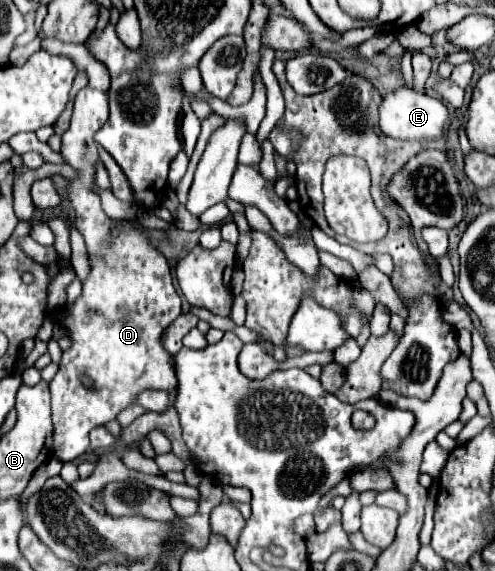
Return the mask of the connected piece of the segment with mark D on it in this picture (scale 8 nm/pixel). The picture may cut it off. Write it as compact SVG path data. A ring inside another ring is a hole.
M84 87L78 91L74 99L74 111L70 129L62 135L62 157L68 165L72 165L80 177L70 183L68 195L76 209L76 225L78 231L84 235L88 253L90 253L90 265L92 271L88 275L88 281L82 285L82 295L78 301L68 307L64 313L58 315L58 323L66 325L68 335L72 337L72 347L64 351L60 369L50 381L50 393L52 393L52 417L54 417L54 455L62 461L74 461L82 453L88 451L88 433L104 423L110 423L118 417L120 411L132 407L142 391L164 391L168 395L176 395L178 383L174 370L174 357L162 347L160 335L168 323L172 323L180 313L180 297L174 289L170 267L162 253L158 253L150 243L148 237L142 235L138 229L134 229L126 221L114 221L110 219L102 207L98 195L92 191L94 183L94 161L98 159L98 149L92 139L92 135L108 121L108 93L94 91L92 87ZM104 239L112 241L112 247L108 249L104 245ZM86 373L94 379L96 393L90 393L80 383L80 375Z

